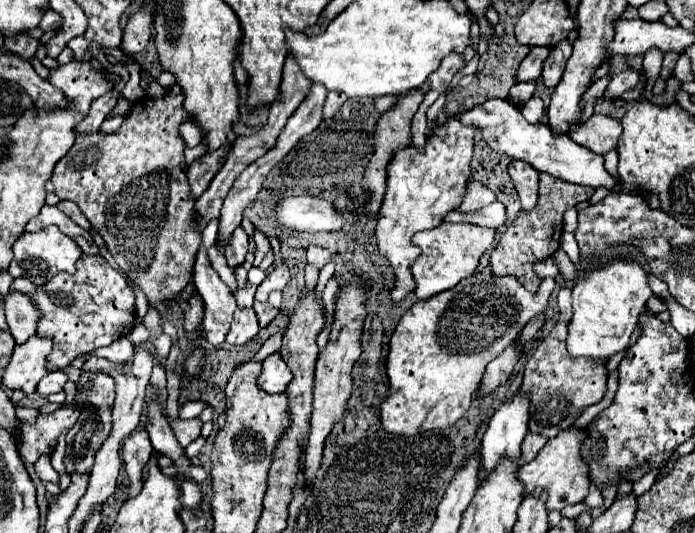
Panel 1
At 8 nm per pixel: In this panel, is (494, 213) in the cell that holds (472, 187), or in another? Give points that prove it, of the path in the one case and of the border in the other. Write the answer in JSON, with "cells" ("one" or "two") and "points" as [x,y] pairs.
{"cells":"two","points":[[457,209],[463,214],[468,214],[496,201]]}

